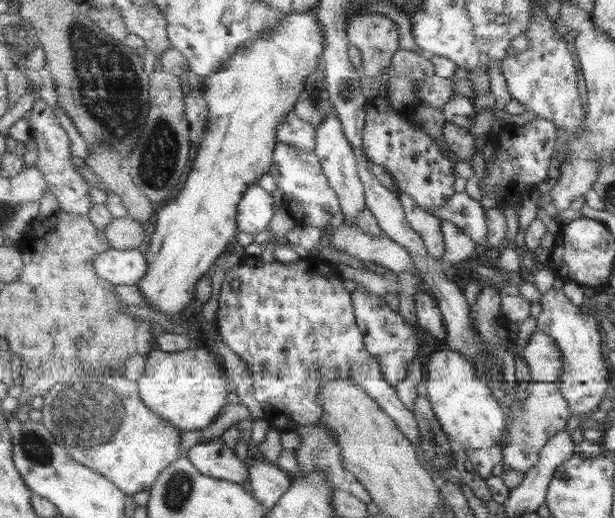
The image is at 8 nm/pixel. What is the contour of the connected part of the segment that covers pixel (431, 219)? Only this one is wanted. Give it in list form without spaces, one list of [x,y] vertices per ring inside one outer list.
[[[400,192],[399,198],[410,226],[422,236],[428,253],[437,259],[441,258],[446,253],[446,244],[440,217],[422,209],[417,201],[406,192]]]

